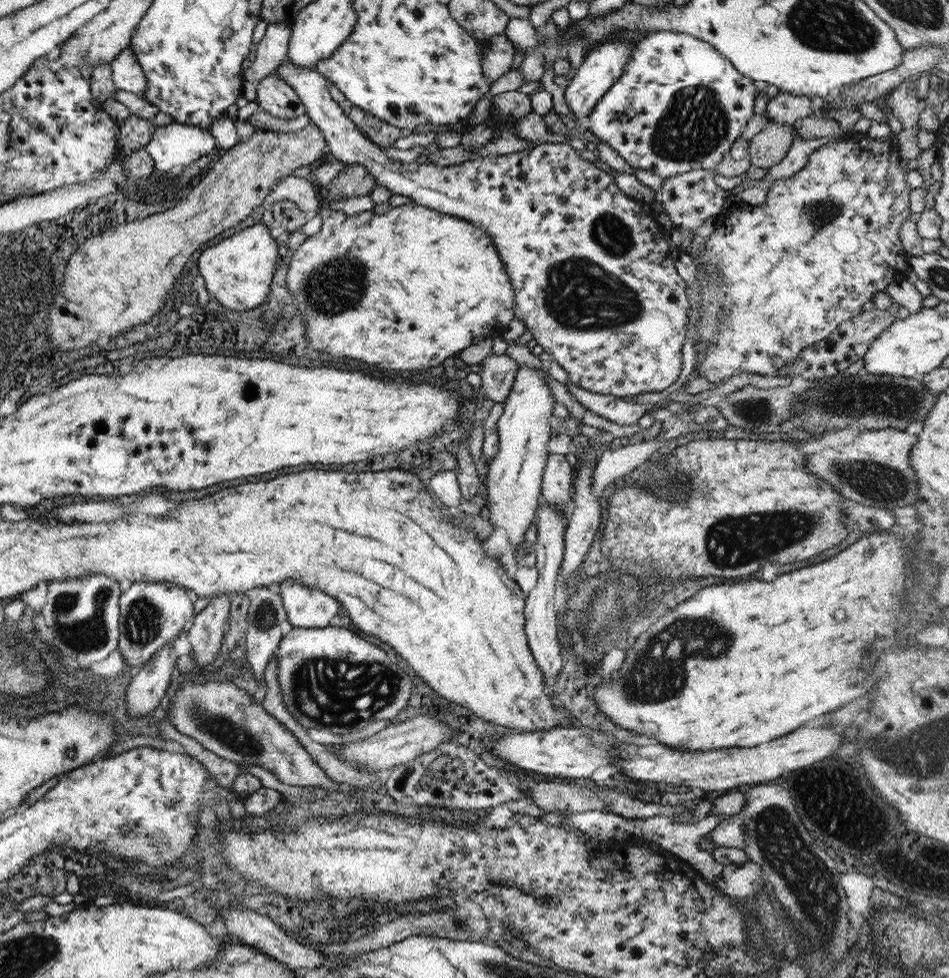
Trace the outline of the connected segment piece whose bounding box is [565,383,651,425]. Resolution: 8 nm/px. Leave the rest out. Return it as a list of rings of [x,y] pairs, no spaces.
[[[572,383],[565,386],[570,395],[575,400],[579,400],[587,410],[601,418],[615,422],[615,424],[634,424],[651,408],[648,403],[646,405],[639,405],[639,403],[633,403],[631,400],[623,401],[622,397],[595,394]]]

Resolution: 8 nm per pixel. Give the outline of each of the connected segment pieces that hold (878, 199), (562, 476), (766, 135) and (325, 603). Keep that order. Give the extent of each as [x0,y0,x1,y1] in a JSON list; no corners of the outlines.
[[693,133,911,383],[540,453,572,510],[748,120,795,169],[276,579,340,627]]

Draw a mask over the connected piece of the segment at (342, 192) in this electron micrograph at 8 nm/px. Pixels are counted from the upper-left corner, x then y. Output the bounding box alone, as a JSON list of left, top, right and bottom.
[325,162,376,200]

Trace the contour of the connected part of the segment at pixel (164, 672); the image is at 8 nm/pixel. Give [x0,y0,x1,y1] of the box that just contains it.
[124,640,176,718]

